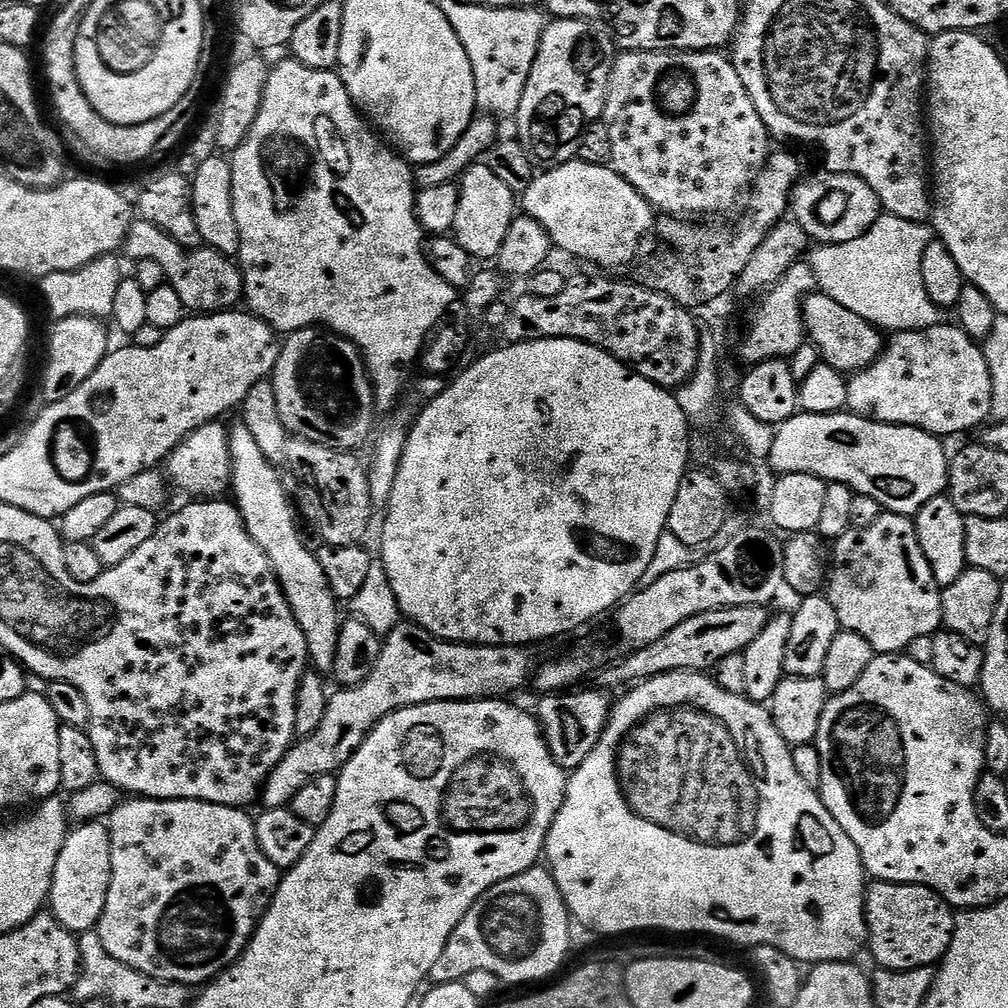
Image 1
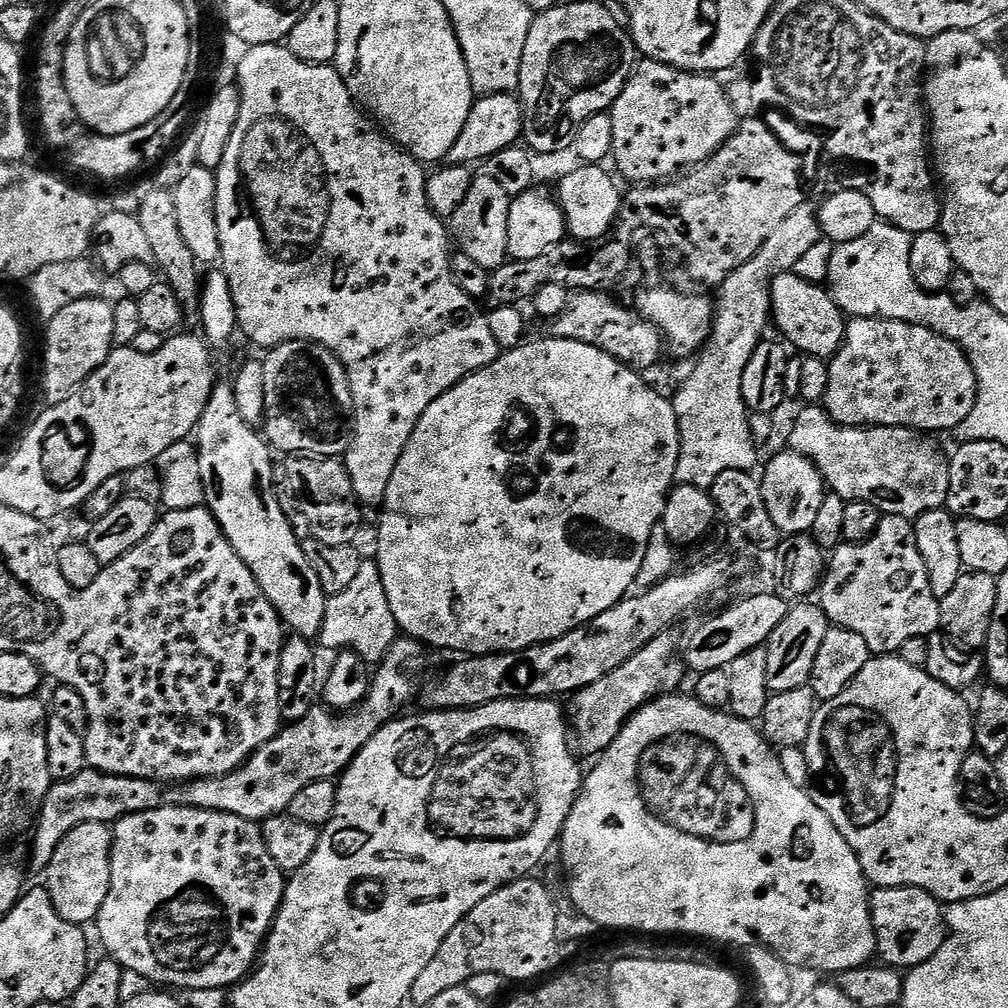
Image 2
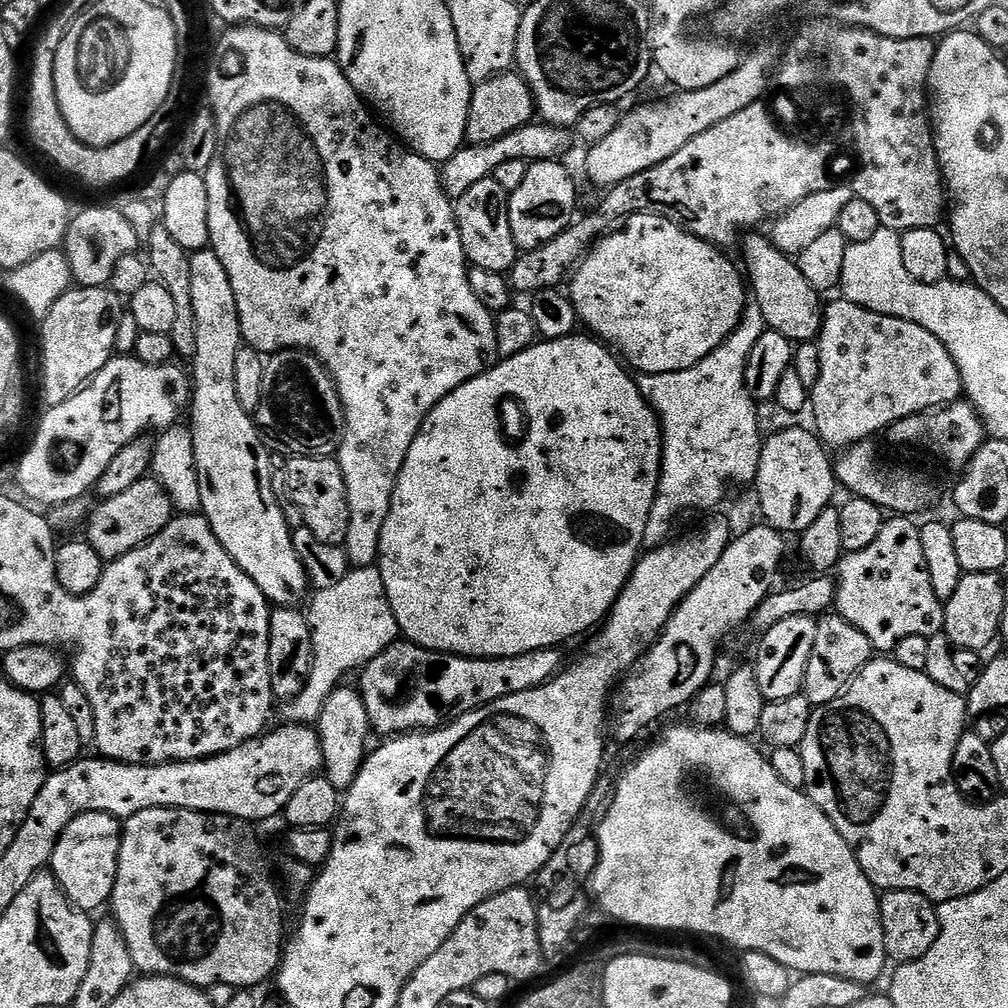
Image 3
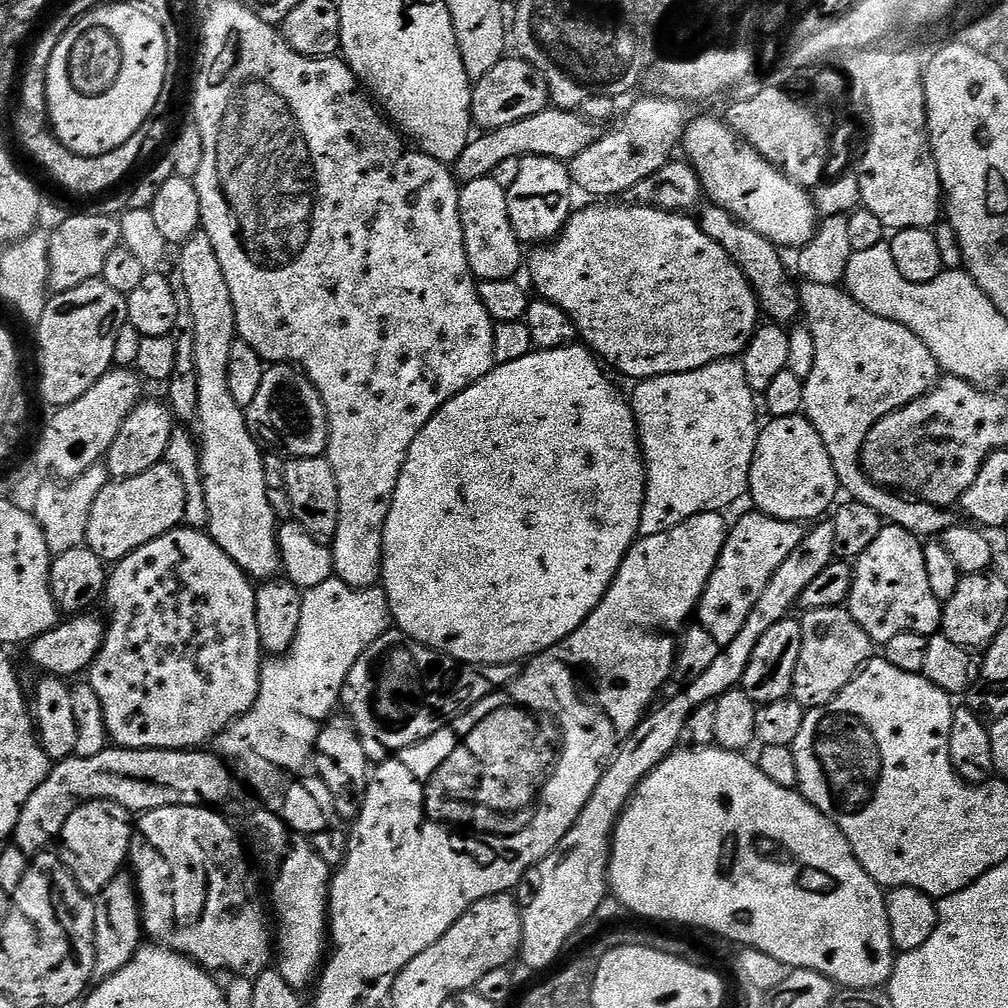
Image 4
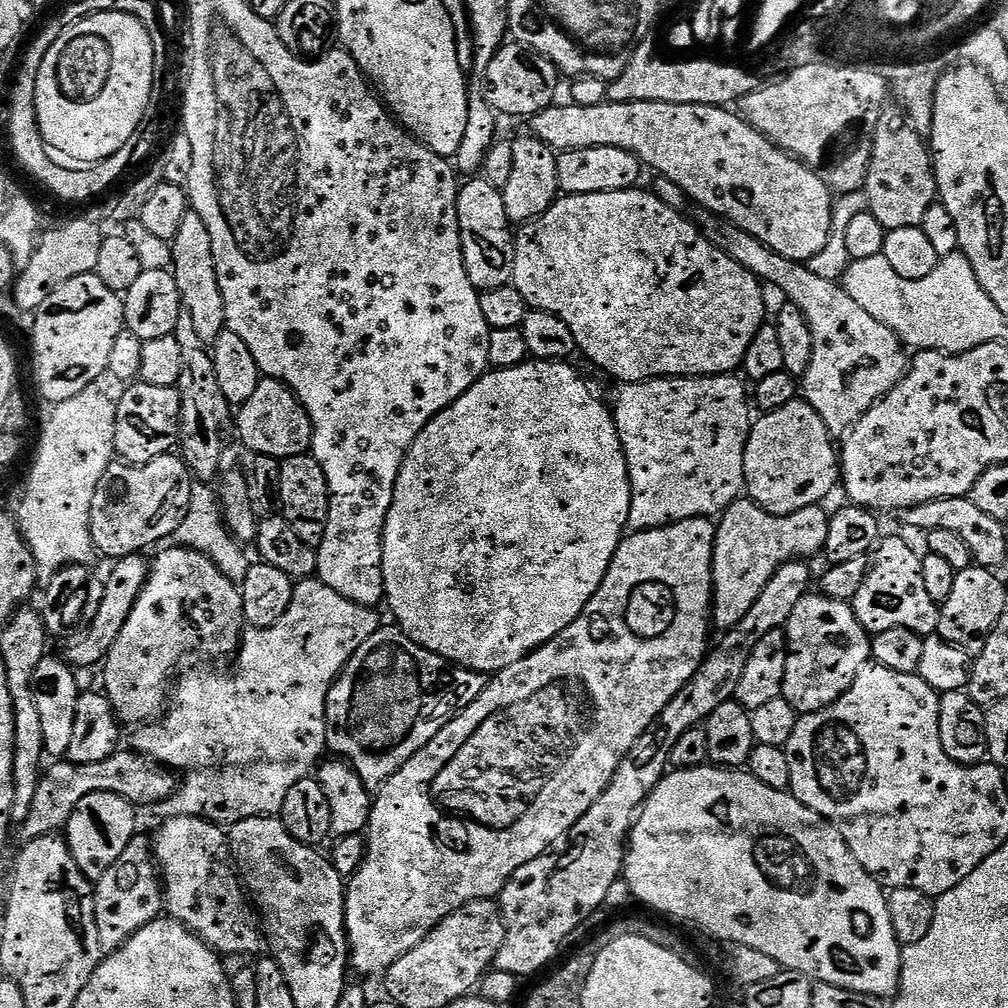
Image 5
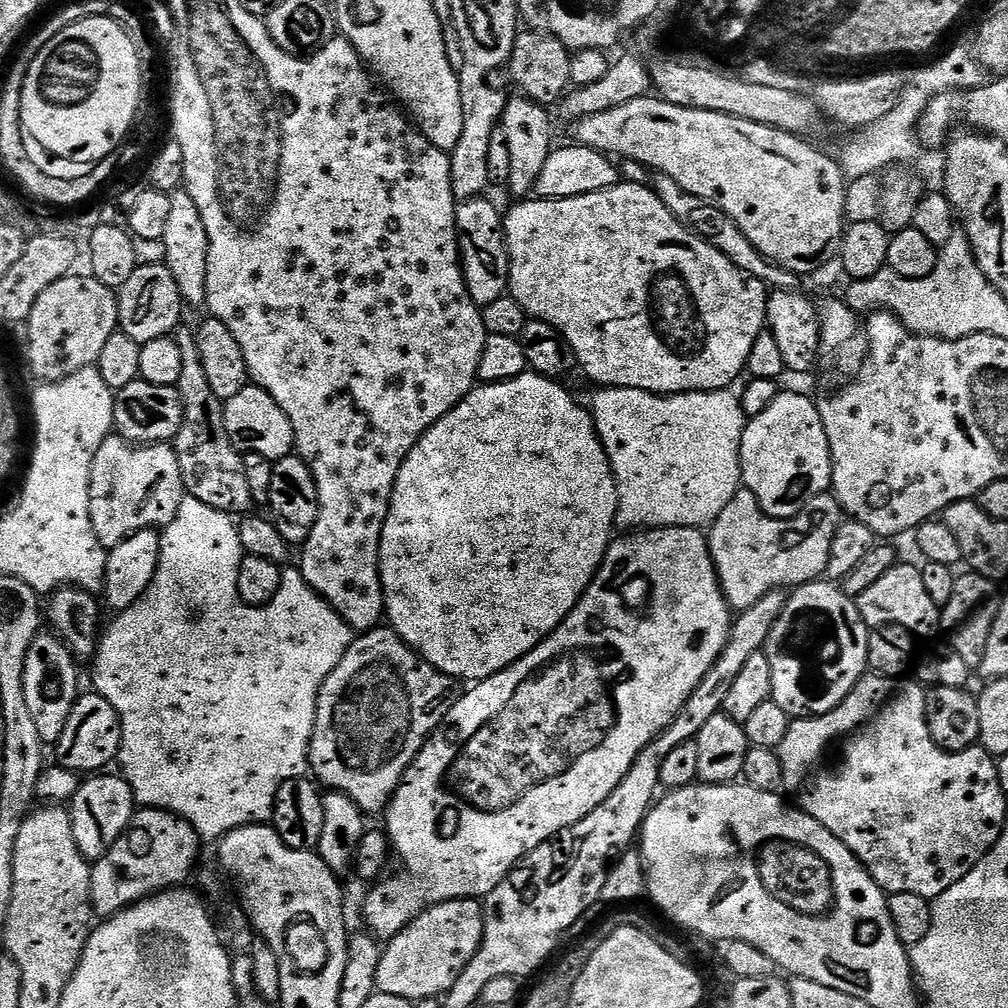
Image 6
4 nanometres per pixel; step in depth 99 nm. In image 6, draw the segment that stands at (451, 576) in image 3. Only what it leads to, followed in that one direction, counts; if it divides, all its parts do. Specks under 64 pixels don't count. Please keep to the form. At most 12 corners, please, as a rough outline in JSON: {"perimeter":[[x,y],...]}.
{"perimeter":[[481,383],[398,470],[386,620],[485,680],[584,597],[618,486],[583,408]]}

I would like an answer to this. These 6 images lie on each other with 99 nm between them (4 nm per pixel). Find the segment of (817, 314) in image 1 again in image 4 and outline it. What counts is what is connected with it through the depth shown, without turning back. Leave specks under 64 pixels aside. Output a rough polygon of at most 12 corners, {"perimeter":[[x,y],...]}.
{"perimeter":[[701,207],[700,225],[730,254],[769,319],[802,310],[777,245],[724,207]]}

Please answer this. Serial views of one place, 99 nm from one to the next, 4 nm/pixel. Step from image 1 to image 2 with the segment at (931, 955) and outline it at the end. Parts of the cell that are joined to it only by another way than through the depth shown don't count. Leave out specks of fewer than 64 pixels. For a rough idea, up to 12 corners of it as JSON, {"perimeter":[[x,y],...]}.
{"perimeter":[[914,884],[870,896],[885,965],[934,958],[946,912]]}

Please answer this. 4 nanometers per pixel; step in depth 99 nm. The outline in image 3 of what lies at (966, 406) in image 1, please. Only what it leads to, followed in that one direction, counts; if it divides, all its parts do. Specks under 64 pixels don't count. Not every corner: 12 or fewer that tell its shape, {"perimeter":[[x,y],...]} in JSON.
{"perimeter":[[837,298],[810,389],[825,449],[961,399],[922,326]]}

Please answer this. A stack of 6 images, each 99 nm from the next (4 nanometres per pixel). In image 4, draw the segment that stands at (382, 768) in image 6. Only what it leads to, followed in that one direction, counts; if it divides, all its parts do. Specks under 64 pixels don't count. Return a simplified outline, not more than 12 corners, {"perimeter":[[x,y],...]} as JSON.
{"perimeter":[[399,630],[354,662],[342,708],[369,761],[518,675]]}

